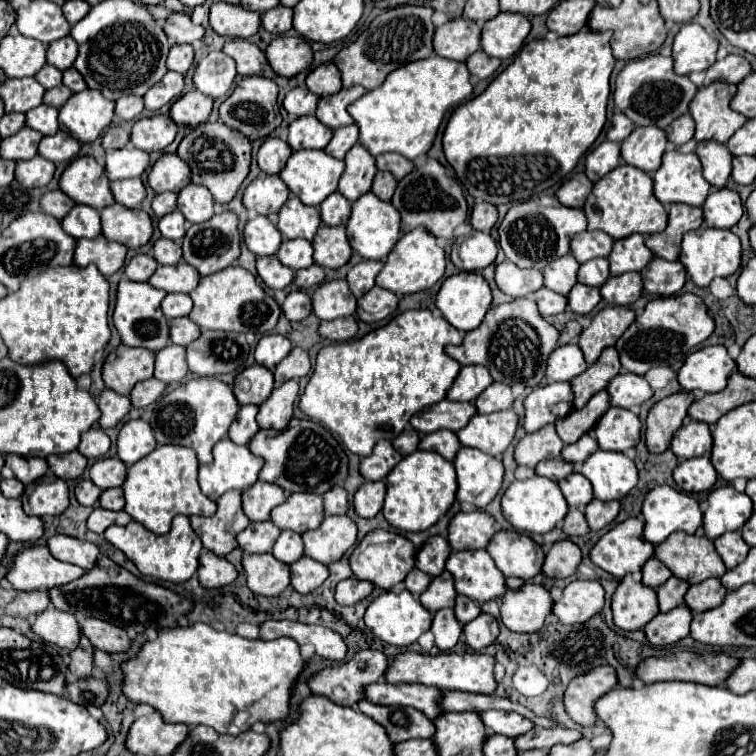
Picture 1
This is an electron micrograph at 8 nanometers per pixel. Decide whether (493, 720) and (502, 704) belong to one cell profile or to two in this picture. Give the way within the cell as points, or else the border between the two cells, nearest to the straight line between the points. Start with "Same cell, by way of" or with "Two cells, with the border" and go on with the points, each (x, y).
Two cells, with the border (480, 714), (481, 712), (489, 710), (516, 712), (526, 717), (526, 719), (532, 721), (532, 723), (534, 723), (534, 725), (536, 726), (536, 729)

